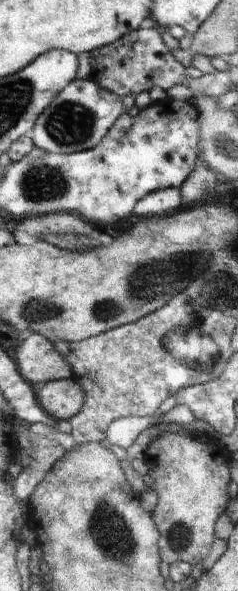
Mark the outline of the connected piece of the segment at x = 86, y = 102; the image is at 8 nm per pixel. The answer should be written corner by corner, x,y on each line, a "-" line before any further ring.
83,52
77,55
79,55
79,61
81,61
77,80
71,83
71,86
68,86
67,90
63,91
63,94
60,94
54,103
51,103
51,106
38,120
37,126
33,131
35,133
33,139
35,139
37,147
47,152
67,154
69,151
83,152
94,149
103,142
103,139
106,139
106,136
111,132
111,127
114,127
115,123
127,113
123,97
107,91
106,88
89,79
92,73
91,54

